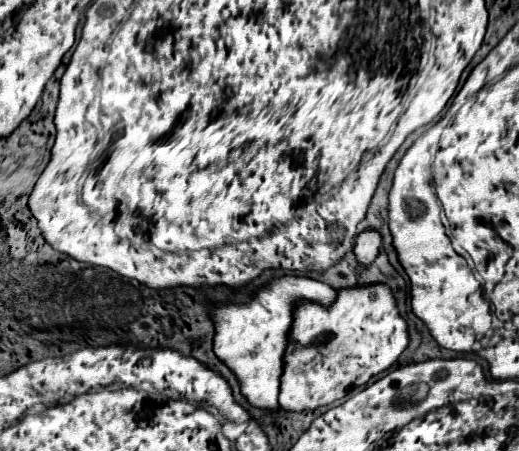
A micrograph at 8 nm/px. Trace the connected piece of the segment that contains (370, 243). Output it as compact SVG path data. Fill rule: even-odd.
M366 228L364 232L360 232L358 238L356 238L356 248L354 248L354 254L356 254L358 262L372 264L374 258L378 256L380 244L382 244L382 236L380 236L378 230Z

